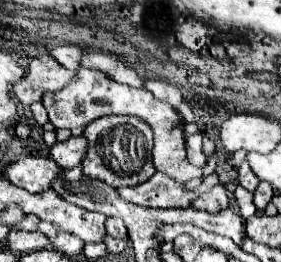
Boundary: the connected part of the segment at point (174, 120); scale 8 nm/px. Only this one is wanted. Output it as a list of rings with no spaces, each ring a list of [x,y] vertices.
[[[80,68],[72,82],[64,86],[58,92],[48,92],[42,96],[42,104],[50,114],[50,122],[54,128],[78,128],[78,126],[88,126],[92,120],[108,116],[108,114],[130,114],[130,116],[140,116],[150,124],[154,130],[154,166],[156,170],[172,176],[176,182],[188,182],[192,178],[200,178],[202,170],[192,166],[186,158],[186,146],[184,146],[184,124],[180,114],[166,102],[156,100],[144,86],[134,88],[128,84],[120,84],[112,78],[108,78],[104,72],[98,70],[88,70]]]

